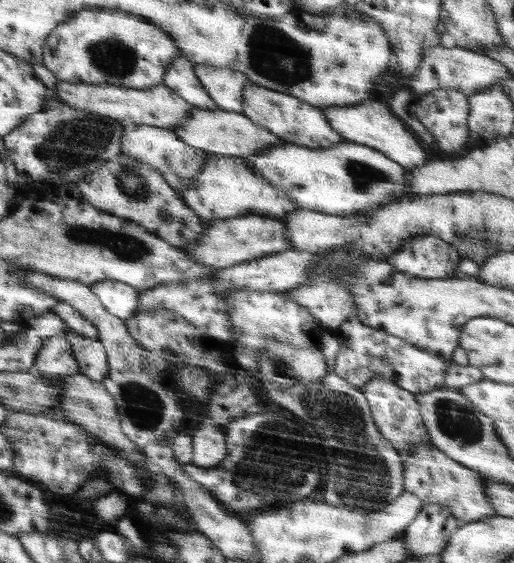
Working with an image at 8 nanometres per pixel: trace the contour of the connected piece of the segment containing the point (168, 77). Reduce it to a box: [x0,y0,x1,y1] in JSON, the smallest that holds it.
[162,56,217,110]

